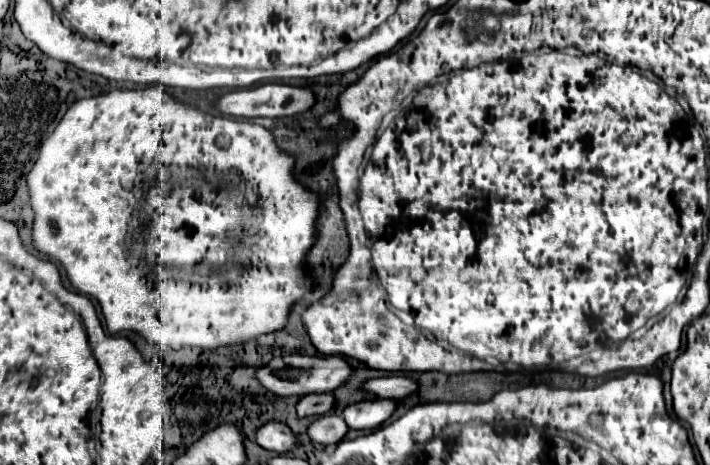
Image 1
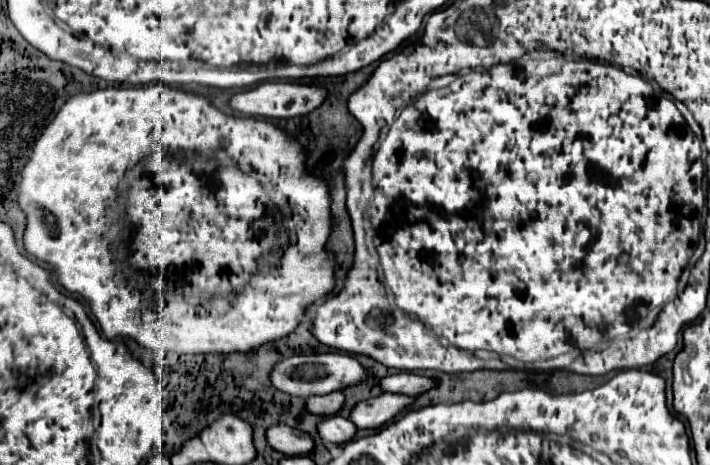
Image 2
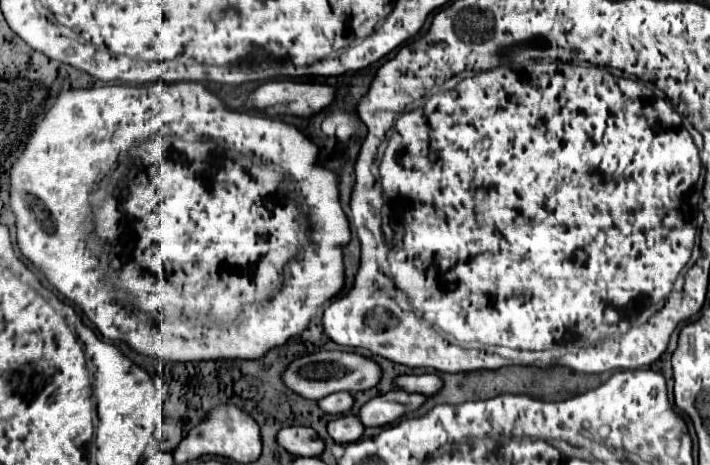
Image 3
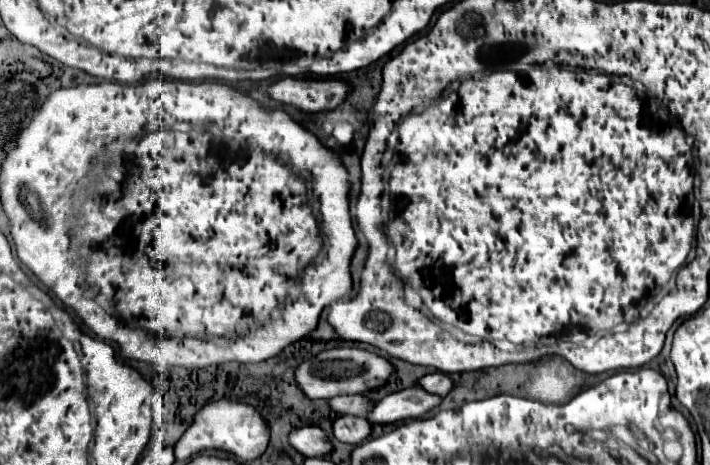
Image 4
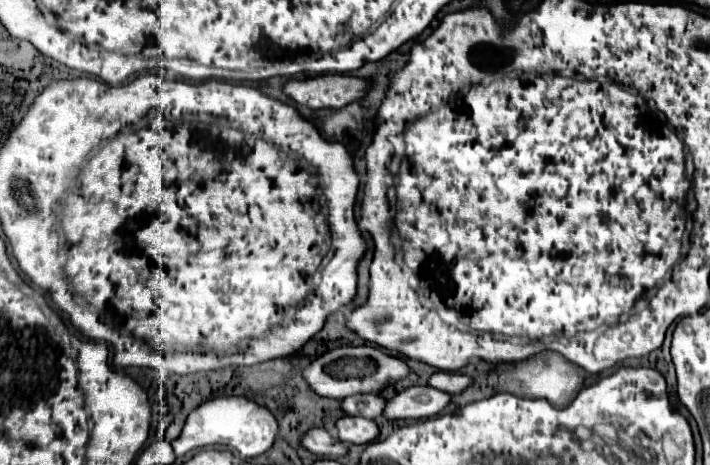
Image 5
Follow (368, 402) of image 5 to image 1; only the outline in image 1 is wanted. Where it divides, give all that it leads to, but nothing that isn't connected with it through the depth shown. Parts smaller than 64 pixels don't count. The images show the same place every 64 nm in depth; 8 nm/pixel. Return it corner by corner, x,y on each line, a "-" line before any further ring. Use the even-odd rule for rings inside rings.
306,394
298,400
296,412
298,416
322,416
330,412
334,406
334,398
330,394

